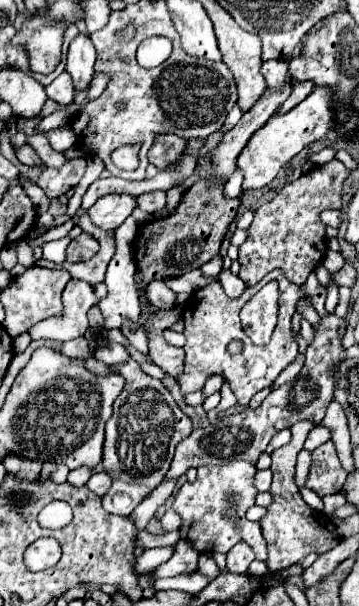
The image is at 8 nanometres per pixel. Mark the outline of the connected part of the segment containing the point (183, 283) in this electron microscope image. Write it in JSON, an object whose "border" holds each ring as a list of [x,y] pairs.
{"border":[[[192,270],[192,272],[186,272],[182,276],[170,276],[164,278],[164,282],[170,286],[170,290],[174,290],[176,294],[178,292],[186,292],[186,294],[194,294],[196,290],[200,290],[200,286],[206,286],[208,282],[212,282],[214,278],[204,278],[200,270]]]}

